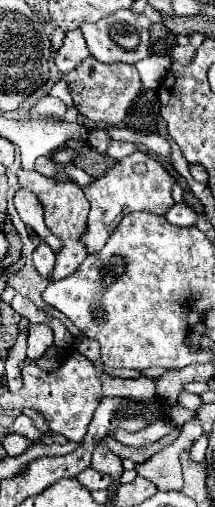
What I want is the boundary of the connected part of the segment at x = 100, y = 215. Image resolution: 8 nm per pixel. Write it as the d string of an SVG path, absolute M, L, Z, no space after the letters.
M140 150L118 160L114 166L108 168L104 176L94 178L88 186L84 186L84 194L92 206L88 228L82 236L82 244L86 244L86 252L88 254L100 252L108 236L116 230L120 220L130 212L146 210L154 214L166 214L174 206L172 186L174 186L174 178L166 172L166 168Z

